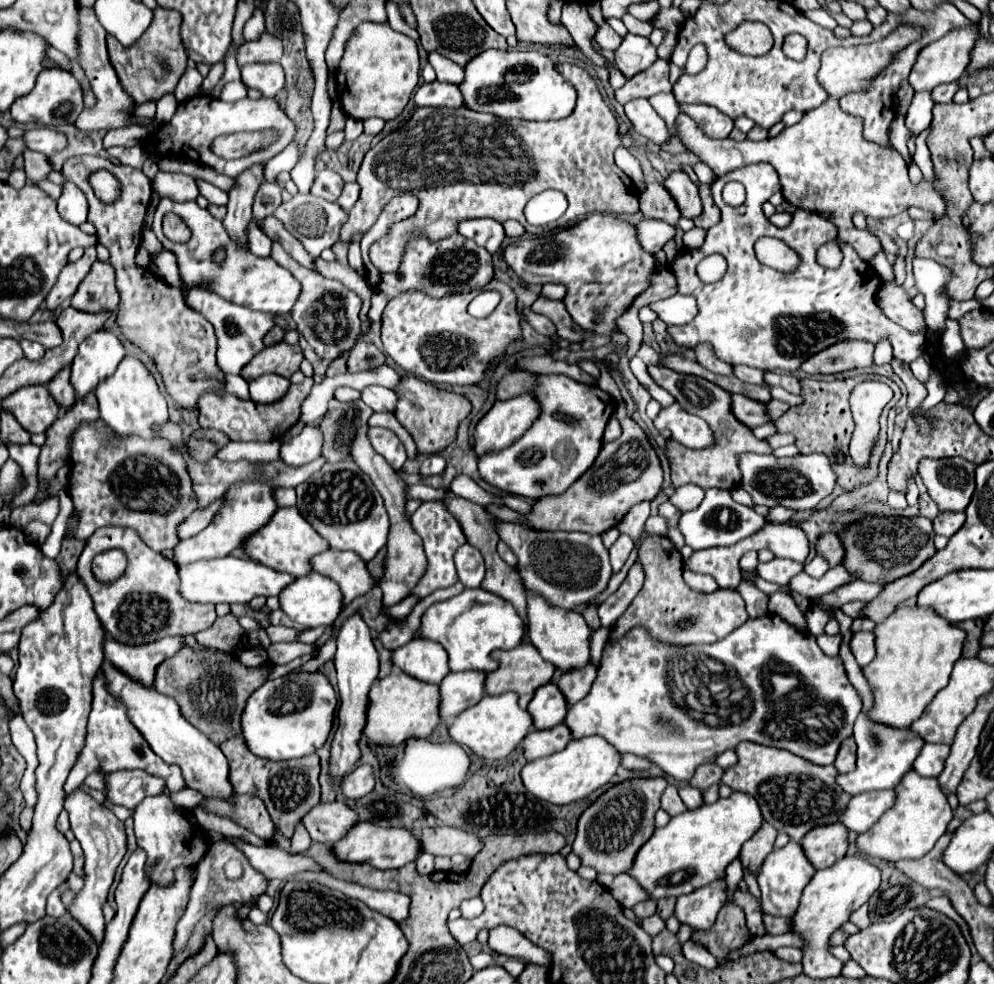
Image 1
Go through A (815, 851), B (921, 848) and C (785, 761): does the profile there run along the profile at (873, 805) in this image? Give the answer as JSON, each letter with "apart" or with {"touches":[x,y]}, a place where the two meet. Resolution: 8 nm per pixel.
{"A":{"touches":[844,825]},"B":{"touches":[882,814]},"C":{"touches":[844,808]}}

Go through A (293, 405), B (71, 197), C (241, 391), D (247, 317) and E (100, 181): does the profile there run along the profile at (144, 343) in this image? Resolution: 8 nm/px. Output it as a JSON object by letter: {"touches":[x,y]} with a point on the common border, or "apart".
{"A":{"touches":[205,393]},"B":{"touches":[82,193]},"C":{"touches":[225,383]},"D":{"touches":[213,330]},"E":{"touches":[94,192]}}

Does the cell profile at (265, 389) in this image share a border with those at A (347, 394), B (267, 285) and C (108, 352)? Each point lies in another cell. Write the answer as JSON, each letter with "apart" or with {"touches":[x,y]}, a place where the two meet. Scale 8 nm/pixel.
{"A":"apart","B":"apart","C":"apart"}

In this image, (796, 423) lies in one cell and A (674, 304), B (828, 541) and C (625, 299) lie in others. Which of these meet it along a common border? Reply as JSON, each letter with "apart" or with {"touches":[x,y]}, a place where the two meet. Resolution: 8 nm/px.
{"A":"apart","B":"apart","C":"apart"}

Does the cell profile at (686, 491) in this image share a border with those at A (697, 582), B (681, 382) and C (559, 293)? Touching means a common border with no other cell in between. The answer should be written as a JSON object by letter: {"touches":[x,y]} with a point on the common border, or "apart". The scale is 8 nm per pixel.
{"A":"apart","B":{"touches":[692,483]},"C":"apart"}

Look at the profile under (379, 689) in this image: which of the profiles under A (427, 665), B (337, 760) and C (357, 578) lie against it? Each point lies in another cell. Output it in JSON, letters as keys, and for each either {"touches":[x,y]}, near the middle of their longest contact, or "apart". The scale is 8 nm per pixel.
{"A":{"touches":[415,677]},"B":{"touches":[367,706]},"C":"apart"}

